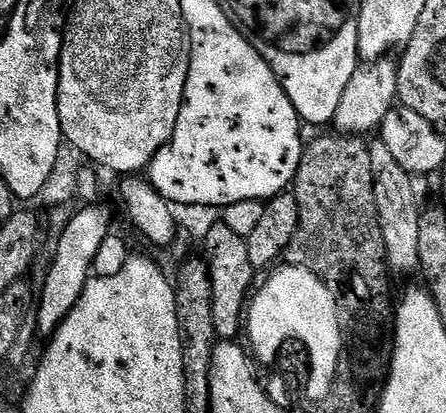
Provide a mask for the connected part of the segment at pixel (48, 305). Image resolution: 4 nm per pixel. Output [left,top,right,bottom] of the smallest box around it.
[35,203,112,335]

